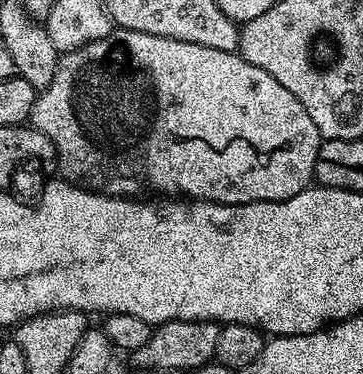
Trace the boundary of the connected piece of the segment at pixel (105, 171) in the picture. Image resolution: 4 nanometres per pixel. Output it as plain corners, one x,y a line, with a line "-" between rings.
114,29
111,33
107,33
107,37
103,37
99,41
93,41
91,45
83,45
74,51
64,52
58,58
55,77
51,77
51,85
47,85
37,96
33,106
31,123
32,126
38,127
40,131
47,133
51,137
51,141
57,149
56,166
61,166
62,172
60,171
60,174
70,183
87,187
90,191
100,191
103,195
119,195
122,197
140,196
144,187
153,186
155,190
161,191
157,193
165,197
184,197
192,200
206,199
212,203
230,203
231,205
254,203
255,201
283,201
284,199
295,197
295,193
305,190
306,187
314,182
313,170
315,169
315,161
319,157
319,149
323,142
315,121
311,121
311,113
307,113
307,109
303,109
303,105
296,97
287,89
283,89
283,85
279,85
279,81
275,81
275,77
271,77
271,73
263,73
263,69
259,69
259,65
251,65
240,53
224,51
223,49
211,49
198,43
175,41
171,37
155,37
151,33
135,33
135,29

